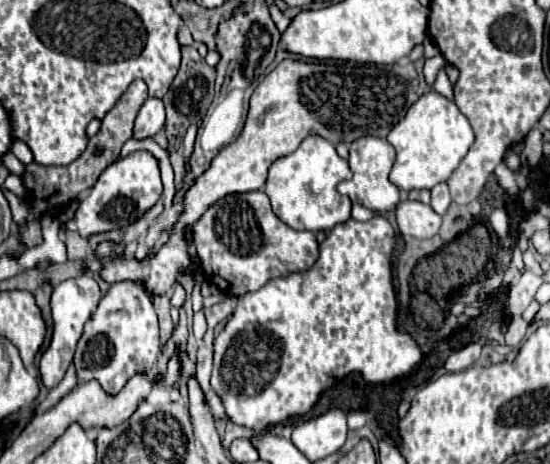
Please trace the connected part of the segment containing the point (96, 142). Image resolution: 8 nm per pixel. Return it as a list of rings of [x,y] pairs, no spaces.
[[[133,80],[131,86],[127,88],[127,92],[115,104],[115,108],[109,110],[107,116],[103,118],[103,126],[89,140],[87,150],[75,162],[71,162],[67,166],[41,166],[37,162],[25,166],[23,184],[25,184],[27,196],[31,196],[31,212],[29,212],[27,226],[19,226],[21,236],[23,236],[23,244],[27,244],[27,246],[41,244],[43,242],[43,238],[41,238],[41,226],[39,226],[41,214],[55,214],[55,210],[59,206],[71,202],[75,196],[79,196],[81,192],[91,188],[97,182],[97,178],[101,176],[101,172],[119,158],[123,142],[129,140],[131,134],[133,134],[133,120],[135,120],[139,108],[145,104],[147,98],[149,98],[147,96],[147,84],[143,80]]]

